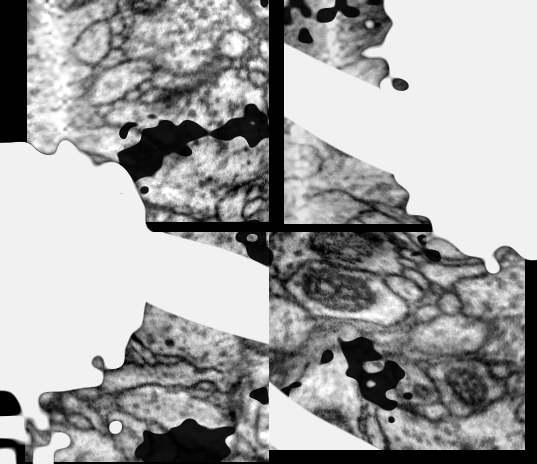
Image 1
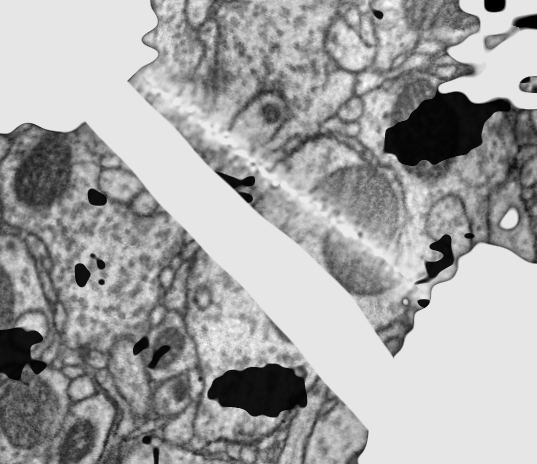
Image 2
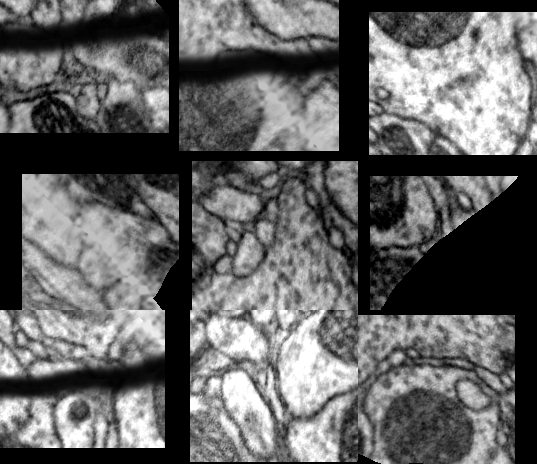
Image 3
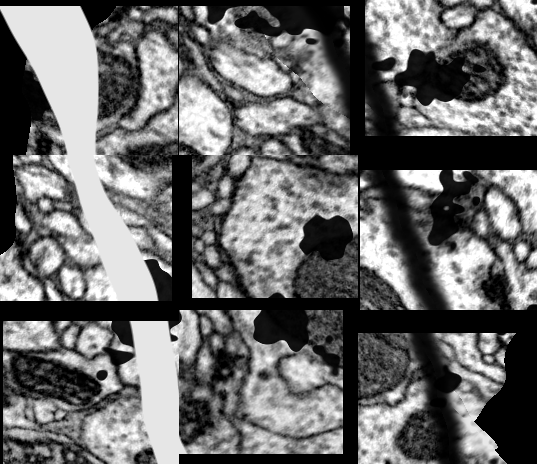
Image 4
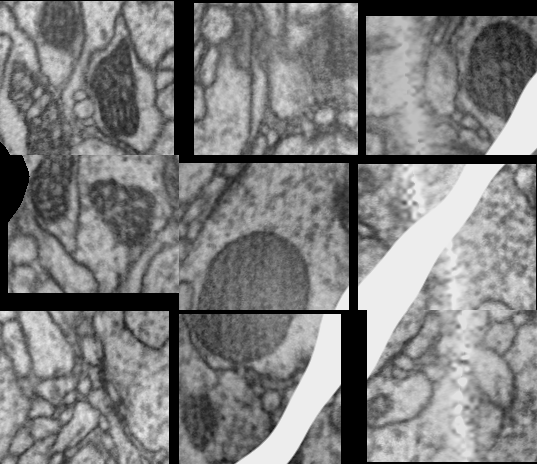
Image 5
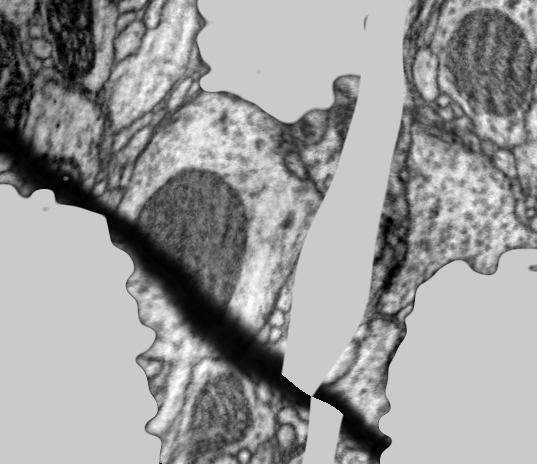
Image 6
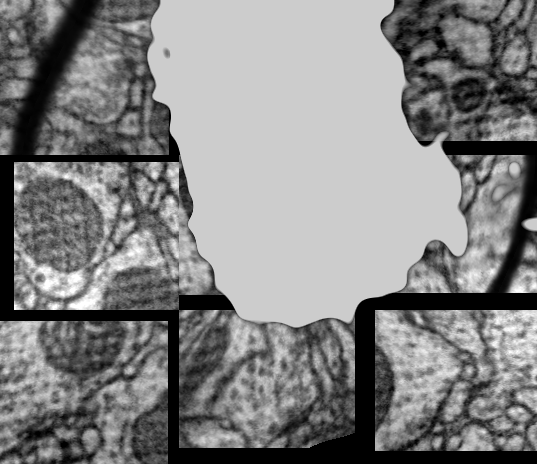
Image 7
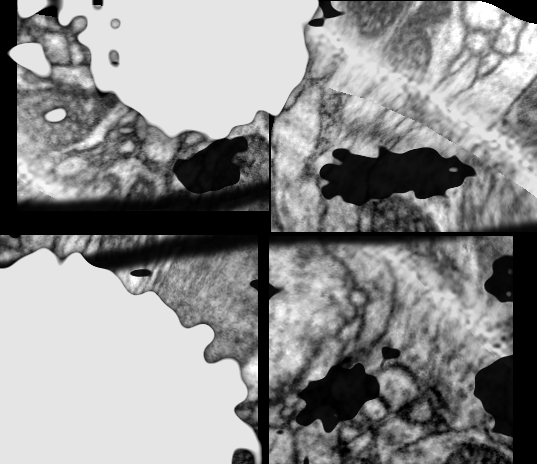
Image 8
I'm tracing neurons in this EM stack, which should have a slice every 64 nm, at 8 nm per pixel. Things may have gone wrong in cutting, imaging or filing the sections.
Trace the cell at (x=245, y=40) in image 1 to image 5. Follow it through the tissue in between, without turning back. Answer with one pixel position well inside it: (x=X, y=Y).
(x=492, y=415)

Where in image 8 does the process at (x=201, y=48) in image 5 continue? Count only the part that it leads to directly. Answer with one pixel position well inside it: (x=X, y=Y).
(x=480, y=42)

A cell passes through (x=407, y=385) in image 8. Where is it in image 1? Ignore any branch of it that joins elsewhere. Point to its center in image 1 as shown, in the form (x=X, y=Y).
(x=95, y=44)

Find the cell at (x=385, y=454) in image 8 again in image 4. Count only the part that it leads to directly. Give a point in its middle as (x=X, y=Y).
(x=412, y=117)

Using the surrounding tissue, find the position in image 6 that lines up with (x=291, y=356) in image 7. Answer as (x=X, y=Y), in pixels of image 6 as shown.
(x=374, y=389)

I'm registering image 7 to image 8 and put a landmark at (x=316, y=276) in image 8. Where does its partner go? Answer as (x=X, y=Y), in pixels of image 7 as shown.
(x=415, y=344)

